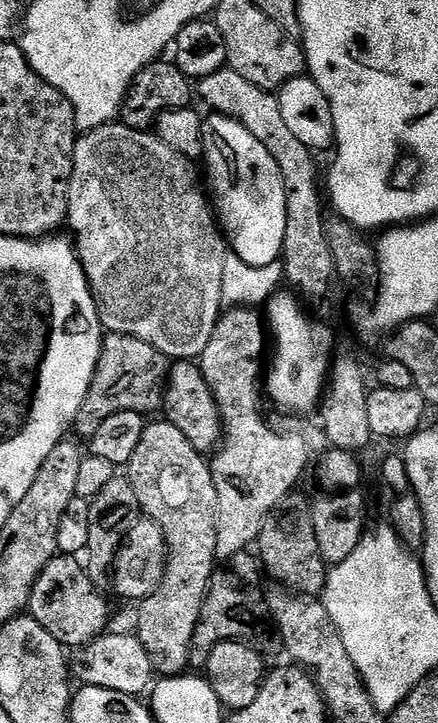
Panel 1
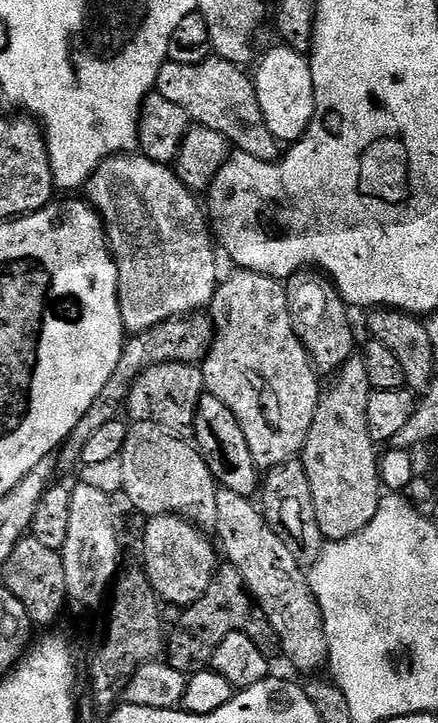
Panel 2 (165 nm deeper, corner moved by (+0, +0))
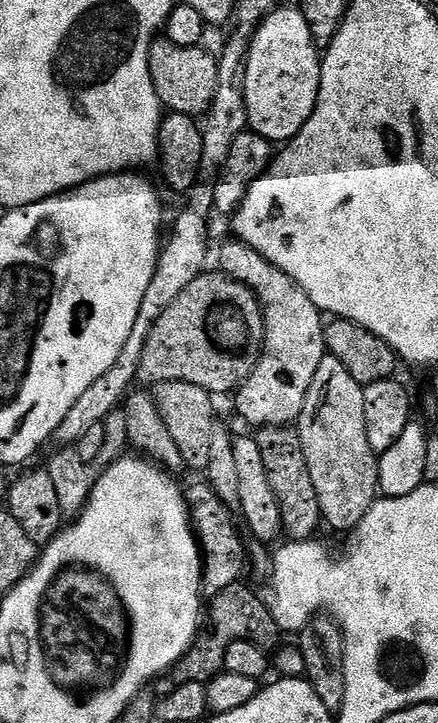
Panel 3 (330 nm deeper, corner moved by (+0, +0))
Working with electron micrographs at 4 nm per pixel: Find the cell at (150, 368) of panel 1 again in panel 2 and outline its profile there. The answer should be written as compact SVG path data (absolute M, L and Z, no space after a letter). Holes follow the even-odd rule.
M162 362L158 366L150 366L134 382L126 403L126 416L128 412L129 417L127 416L127 419L132 422L152 420L159 428L174 433L178 439L188 440L193 435L196 427L198 402L205 394L203 367L194 364L183 364L182 362Z

